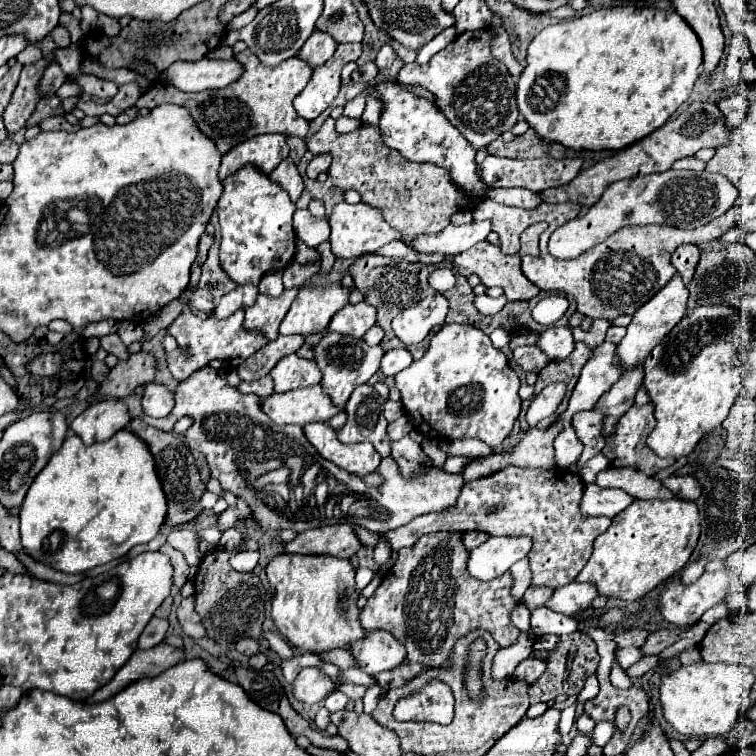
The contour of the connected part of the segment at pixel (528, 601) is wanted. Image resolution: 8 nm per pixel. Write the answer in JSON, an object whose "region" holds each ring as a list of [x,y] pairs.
{"region":[[[548,587],[529,588],[524,594],[523,600],[530,610],[544,606],[554,592],[554,589]]]}

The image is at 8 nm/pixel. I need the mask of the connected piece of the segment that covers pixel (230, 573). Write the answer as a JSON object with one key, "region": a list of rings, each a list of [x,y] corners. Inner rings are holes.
{"region":[[[216,547],[200,561],[198,573],[194,579],[196,611],[202,617],[208,637],[214,641],[236,643],[242,637],[260,639],[262,623],[264,623],[266,589],[256,573],[234,571],[228,563],[232,555],[236,555],[236,551],[226,551],[222,547]]]}

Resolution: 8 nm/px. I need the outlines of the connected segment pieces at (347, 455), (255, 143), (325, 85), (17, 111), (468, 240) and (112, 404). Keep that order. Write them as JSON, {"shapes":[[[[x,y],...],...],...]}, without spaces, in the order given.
{"shapes":[[[[308,423],[304,425],[304,433],[324,459],[336,463],[348,473],[368,475],[380,463],[380,455],[372,443],[340,443],[338,433],[328,423]]],[[[266,133],[266,135],[256,135],[252,139],[246,139],[238,143],[234,149],[230,149],[222,157],[220,165],[220,179],[228,177],[230,173],[238,171],[240,167],[252,163],[264,173],[270,173],[280,161],[288,157],[290,149],[286,143],[284,133]]],[[[340,43],[324,65],[314,69],[310,83],[294,99],[294,109],[300,117],[312,121],[316,119],[338,95],[340,73],[346,63],[356,61],[362,55],[362,43]]],[[[40,59],[22,69],[12,103],[4,111],[4,125],[6,125],[8,133],[16,133],[18,129],[22,129],[26,119],[32,115],[32,111],[40,99],[36,93],[36,83],[38,83],[40,73],[46,67],[46,63],[48,63],[46,59]]],[[[470,221],[466,225],[448,225],[444,233],[426,237],[426,241],[416,241],[418,251],[442,251],[446,255],[456,255],[470,249],[478,241],[484,241],[492,233],[490,221]]],[[[104,399],[92,403],[74,421],[72,429],[82,437],[84,445],[110,439],[118,429],[124,429],[130,421],[128,409],[120,399]]]]}

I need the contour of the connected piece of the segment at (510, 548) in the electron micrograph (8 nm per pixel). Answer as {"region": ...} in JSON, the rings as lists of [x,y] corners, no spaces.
{"region":[[[490,537],[486,543],[470,551],[468,569],[476,579],[488,581],[506,573],[516,561],[524,559],[532,549],[532,539],[520,537]]]}

